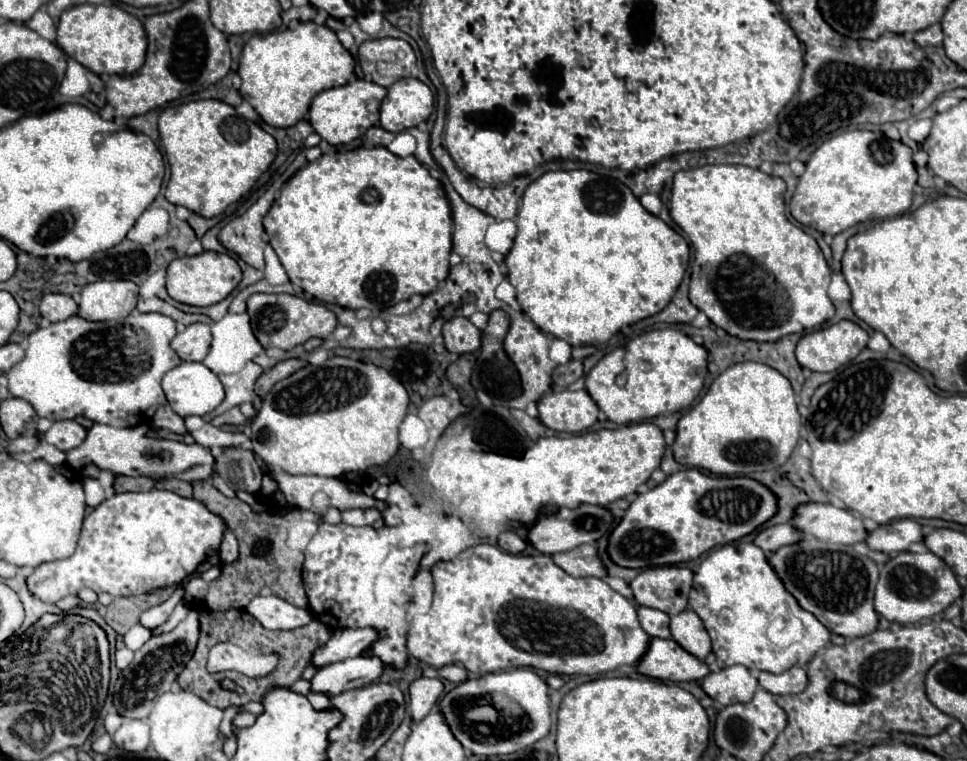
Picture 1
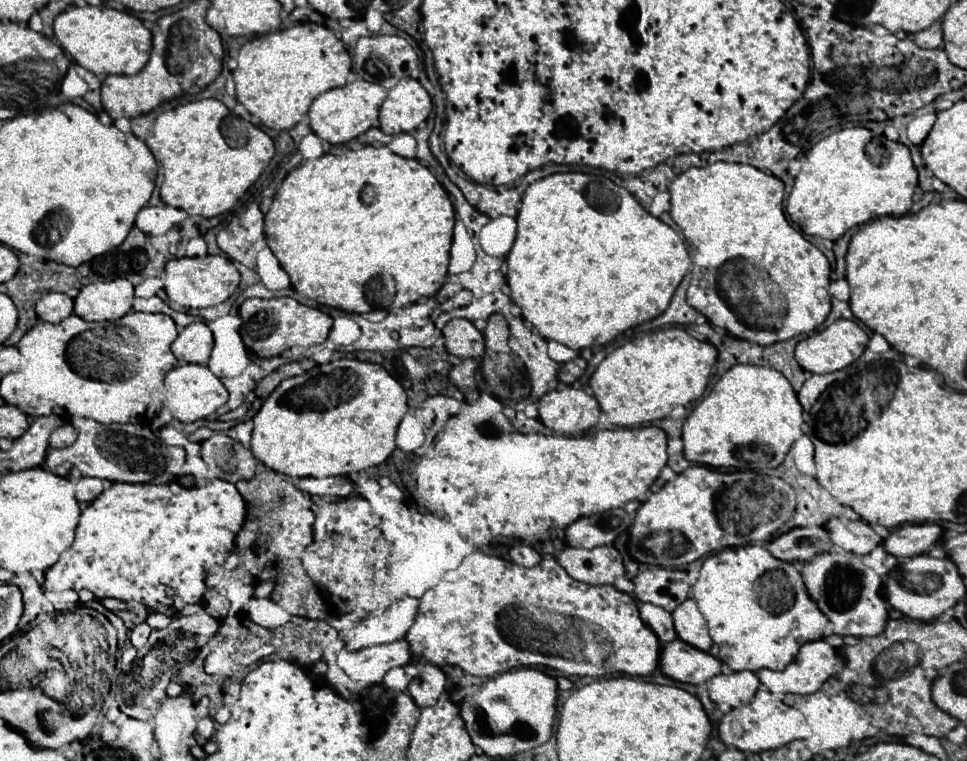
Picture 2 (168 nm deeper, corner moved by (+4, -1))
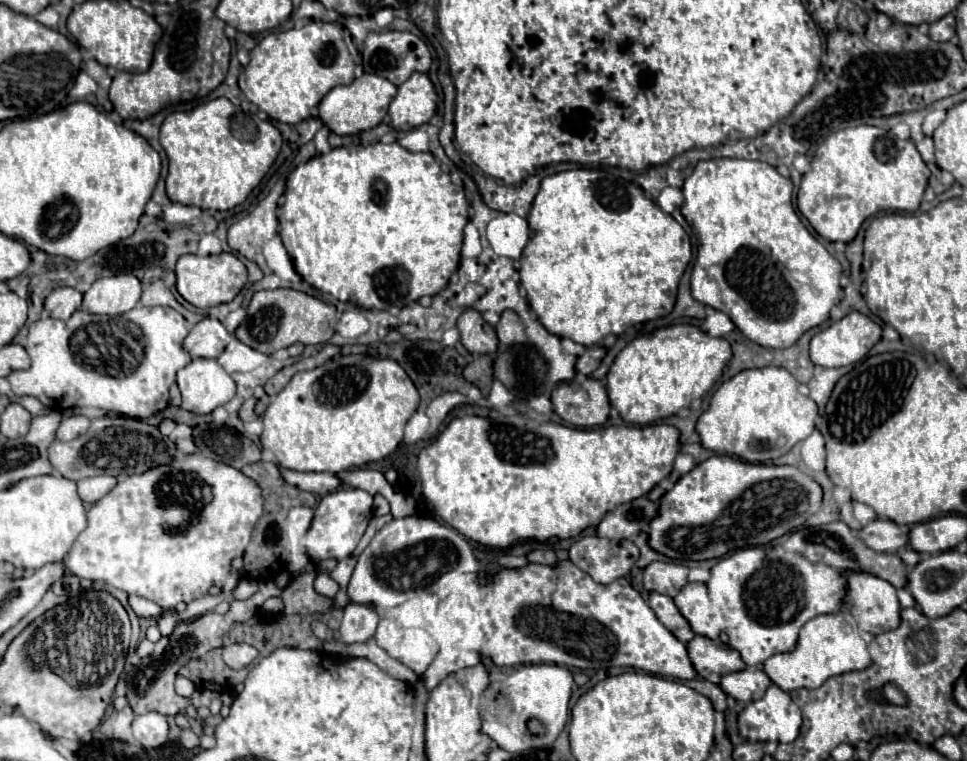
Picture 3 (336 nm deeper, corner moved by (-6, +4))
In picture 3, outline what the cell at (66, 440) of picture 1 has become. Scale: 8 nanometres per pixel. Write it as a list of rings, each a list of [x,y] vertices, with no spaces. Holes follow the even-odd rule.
[[[82,415],[66,417],[66,419],[62,419],[62,423],[60,423],[58,431],[56,431],[56,439],[58,441],[72,441],[78,435],[84,435],[88,425],[90,425],[90,421],[86,417],[82,417]]]

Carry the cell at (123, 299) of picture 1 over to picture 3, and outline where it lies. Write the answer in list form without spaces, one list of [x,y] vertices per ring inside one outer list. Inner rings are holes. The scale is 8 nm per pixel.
[[[118,273],[98,279],[84,293],[82,309],[96,315],[122,315],[138,305],[140,293],[140,281],[132,273]]]

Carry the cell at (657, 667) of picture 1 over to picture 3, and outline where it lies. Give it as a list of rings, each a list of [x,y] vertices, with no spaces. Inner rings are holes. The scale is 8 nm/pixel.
[[[696,635],[694,639],[690,639],[686,643],[686,649],[688,649],[688,657],[692,661],[692,667],[696,669],[696,673],[702,679],[706,679],[710,673],[726,675],[732,671],[742,671],[746,667],[744,661],[740,659],[738,651],[734,651],[730,647],[722,647],[702,635]]]

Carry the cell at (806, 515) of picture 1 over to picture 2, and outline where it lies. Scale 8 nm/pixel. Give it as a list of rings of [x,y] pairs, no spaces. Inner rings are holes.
[[[830,518],[824,526],[830,534],[832,546],[842,548],[854,554],[868,554],[872,548],[882,544],[882,538],[872,530],[872,526],[864,520],[846,520],[846,518]]]

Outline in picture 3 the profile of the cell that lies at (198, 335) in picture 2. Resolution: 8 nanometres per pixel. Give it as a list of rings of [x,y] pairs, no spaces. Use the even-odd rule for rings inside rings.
[[[204,317],[200,323],[194,325],[194,329],[184,339],[184,349],[192,357],[216,359],[222,355],[228,341],[230,333],[224,329],[224,325],[218,319]]]

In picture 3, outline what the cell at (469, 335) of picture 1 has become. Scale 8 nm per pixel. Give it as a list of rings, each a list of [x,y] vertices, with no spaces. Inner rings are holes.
[[[466,309],[458,317],[458,331],[462,337],[462,345],[470,353],[494,353],[498,347],[494,327],[488,325],[476,309]]]

